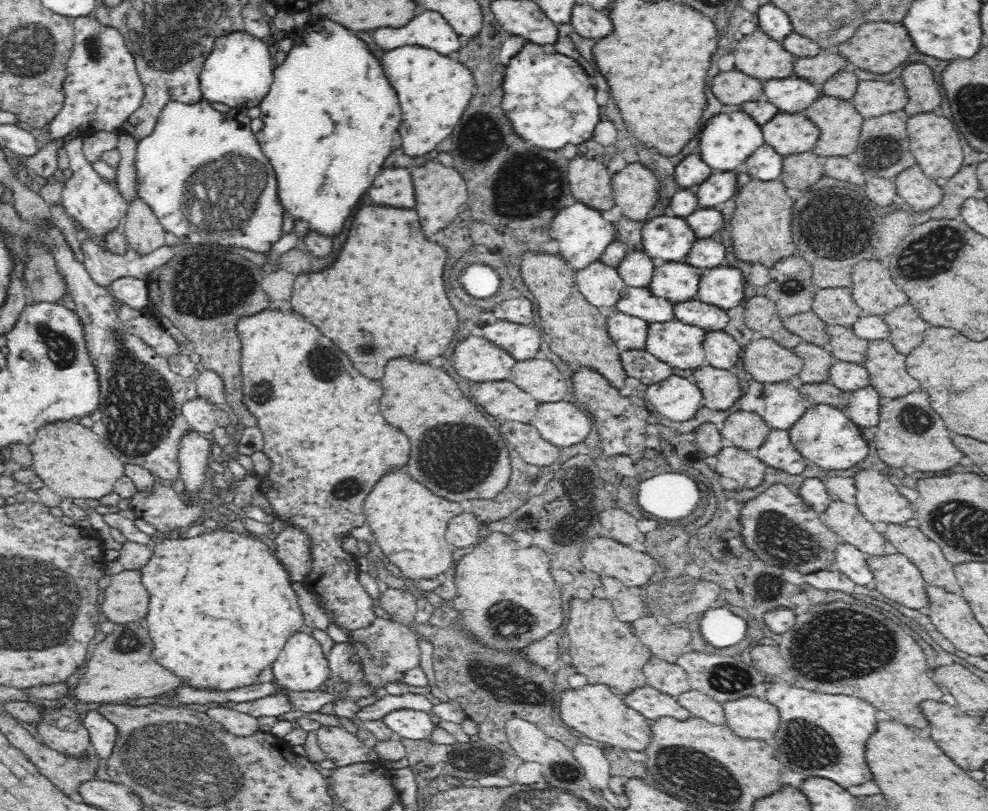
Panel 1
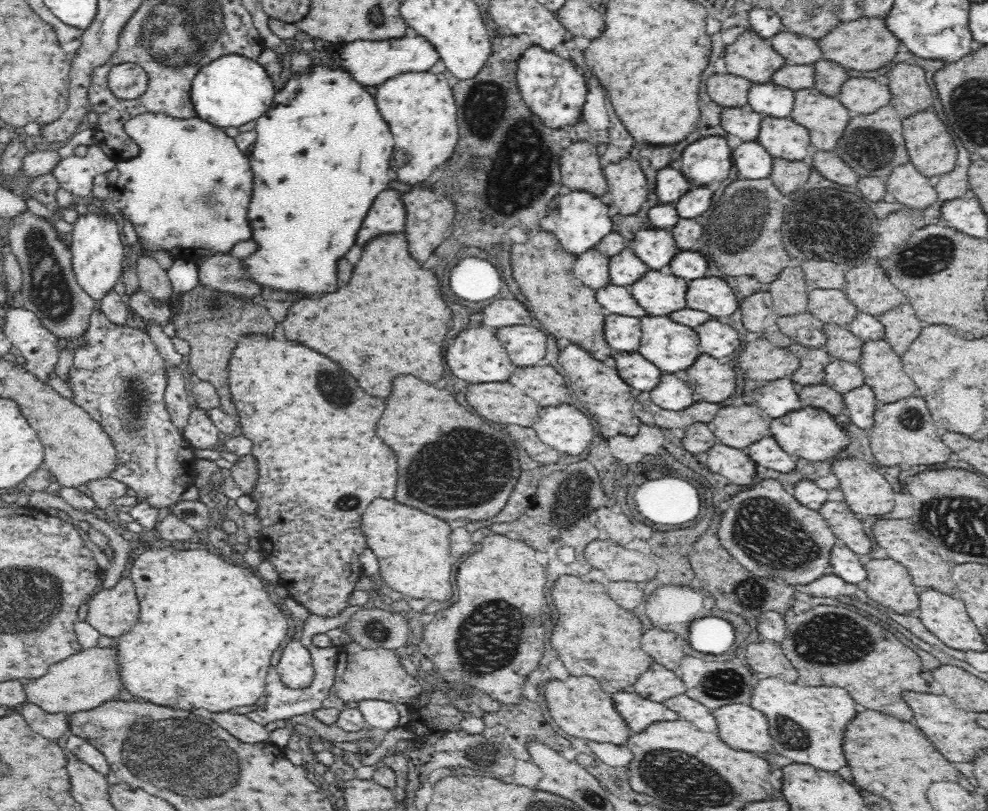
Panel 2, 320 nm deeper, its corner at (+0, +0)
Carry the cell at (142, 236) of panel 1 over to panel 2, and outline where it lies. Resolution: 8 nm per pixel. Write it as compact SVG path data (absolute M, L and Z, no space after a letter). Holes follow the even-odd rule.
M153 255L138 256L135 269L139 278L139 287L149 298L158 297L158 301L162 303L172 299L171 282Z

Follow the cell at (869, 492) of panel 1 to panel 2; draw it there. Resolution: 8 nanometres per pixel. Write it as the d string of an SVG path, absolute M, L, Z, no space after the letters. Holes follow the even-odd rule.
M846 458L834 462L832 473L839 479L844 500L859 517L882 518L894 508L894 490L884 476L860 459Z

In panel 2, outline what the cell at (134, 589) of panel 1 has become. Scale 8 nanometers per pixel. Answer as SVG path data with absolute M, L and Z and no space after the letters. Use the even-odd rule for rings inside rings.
M120 577L110 590L100 590L89 601L85 618L101 635L120 637L138 622L140 603L130 577Z

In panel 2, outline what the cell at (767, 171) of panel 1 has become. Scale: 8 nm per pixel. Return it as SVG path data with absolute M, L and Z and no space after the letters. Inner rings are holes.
M743 141L733 150L732 158L739 177L748 180L768 178L773 168L773 156L756 141Z

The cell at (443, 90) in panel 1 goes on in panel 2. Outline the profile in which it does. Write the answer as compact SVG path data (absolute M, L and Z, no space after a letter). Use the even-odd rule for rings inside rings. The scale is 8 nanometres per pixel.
M431 69L406 71L388 77L382 86L378 86L376 96L378 96L378 108L382 108L382 114L386 116L386 120L390 120L390 128L394 134L396 162L402 162L402 166L398 166L398 178L406 184L422 182L452 156L459 141L458 109L452 86L446 81L444 73L434 72Z

